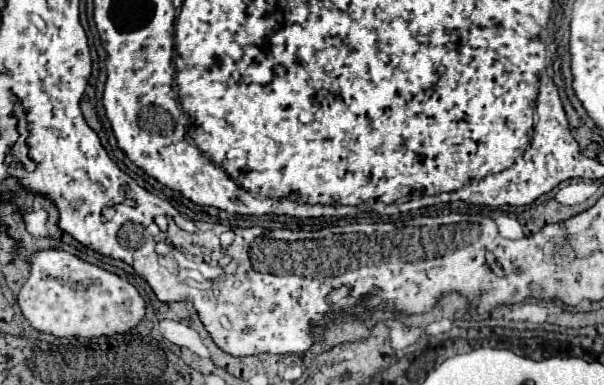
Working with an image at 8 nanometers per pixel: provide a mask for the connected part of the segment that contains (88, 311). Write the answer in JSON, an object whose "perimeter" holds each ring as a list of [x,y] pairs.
{"perimeter":[[[45,248],[29,258],[29,278],[19,290],[17,304],[35,330],[59,338],[121,334],[145,316],[145,300],[131,282],[61,248]]]}

